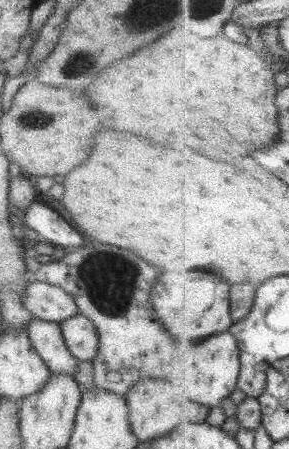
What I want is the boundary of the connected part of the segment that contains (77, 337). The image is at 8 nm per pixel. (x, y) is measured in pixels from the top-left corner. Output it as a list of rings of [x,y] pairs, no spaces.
[[[78,312],[58,322],[68,351],[79,361],[91,361],[98,349],[98,336],[90,319]]]

